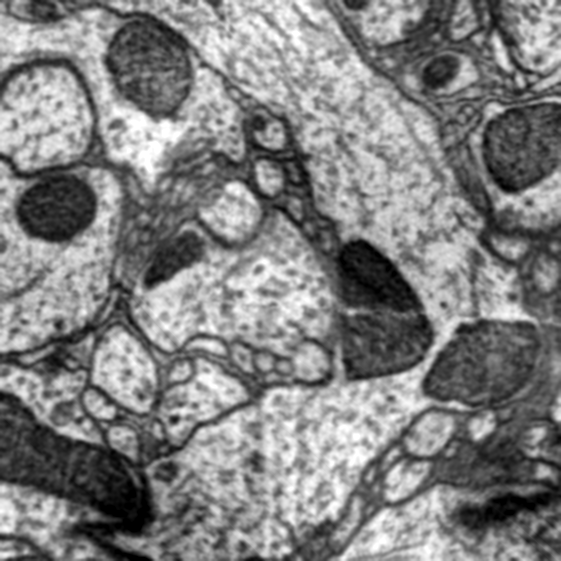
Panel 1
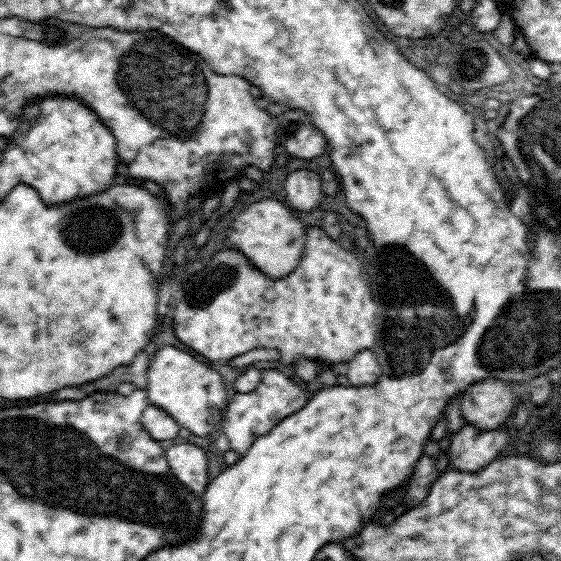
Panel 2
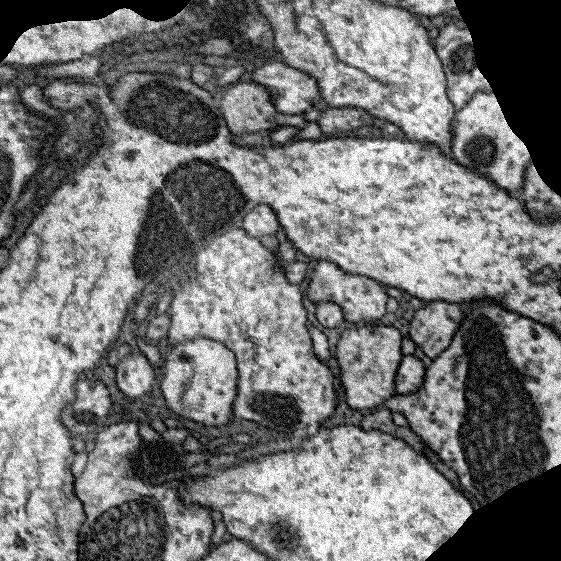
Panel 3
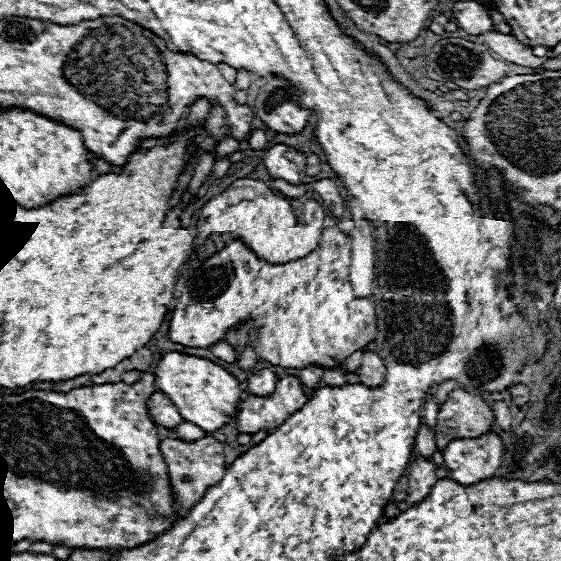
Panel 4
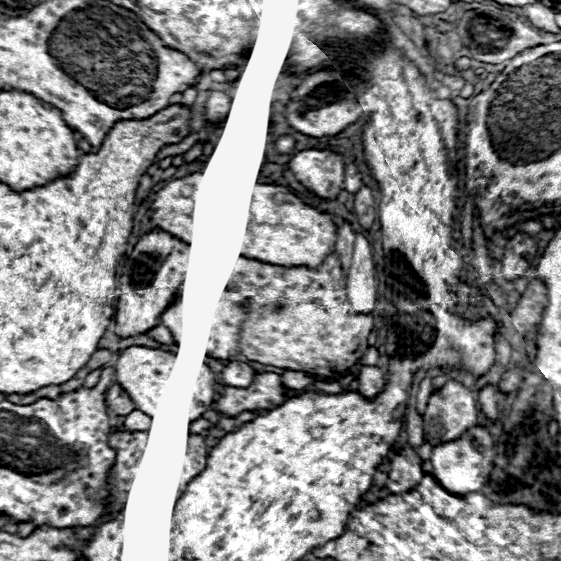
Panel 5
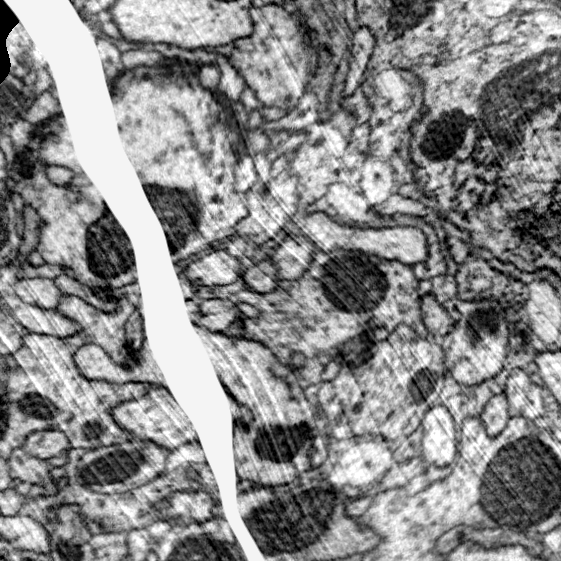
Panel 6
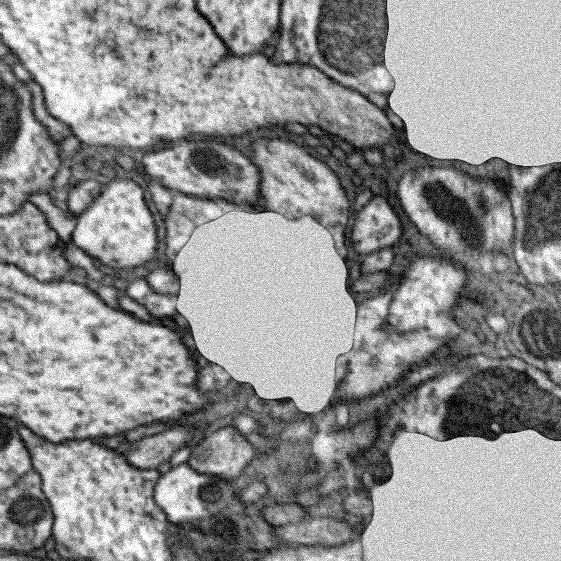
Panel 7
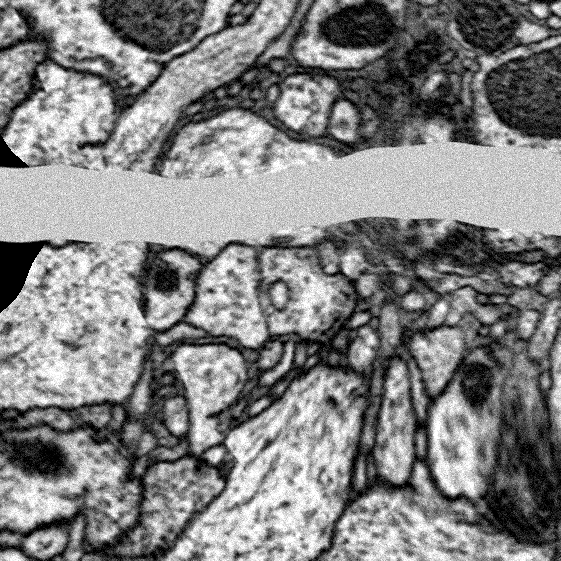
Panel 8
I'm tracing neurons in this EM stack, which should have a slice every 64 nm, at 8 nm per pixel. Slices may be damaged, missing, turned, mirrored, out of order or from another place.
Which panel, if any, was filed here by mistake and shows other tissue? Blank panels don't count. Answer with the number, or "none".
6

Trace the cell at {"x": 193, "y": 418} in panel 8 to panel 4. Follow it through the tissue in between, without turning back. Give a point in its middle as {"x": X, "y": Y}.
{"x": 205, "y": 395}

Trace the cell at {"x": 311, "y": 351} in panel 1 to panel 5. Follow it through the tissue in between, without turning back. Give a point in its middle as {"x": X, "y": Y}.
{"x": 371, "y": 380}

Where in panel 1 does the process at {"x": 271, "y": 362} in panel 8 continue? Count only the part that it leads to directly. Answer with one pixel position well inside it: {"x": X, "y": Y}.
{"x": 181, "y": 371}

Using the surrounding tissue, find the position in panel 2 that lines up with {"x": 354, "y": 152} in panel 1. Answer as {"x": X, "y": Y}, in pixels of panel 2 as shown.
{"x": 388, "y": 149}

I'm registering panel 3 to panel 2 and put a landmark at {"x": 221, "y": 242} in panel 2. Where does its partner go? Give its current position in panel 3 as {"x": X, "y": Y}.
{"x": 226, "y": 418}

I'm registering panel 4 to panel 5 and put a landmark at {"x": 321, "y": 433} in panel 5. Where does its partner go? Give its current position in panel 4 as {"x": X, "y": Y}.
{"x": 338, "y": 437}

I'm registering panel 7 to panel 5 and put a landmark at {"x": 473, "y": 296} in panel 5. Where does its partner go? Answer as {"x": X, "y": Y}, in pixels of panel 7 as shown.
{"x": 331, "y": 444}

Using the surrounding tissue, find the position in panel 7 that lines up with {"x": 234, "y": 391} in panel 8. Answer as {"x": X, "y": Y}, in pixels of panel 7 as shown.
{"x": 115, "y": 265}

